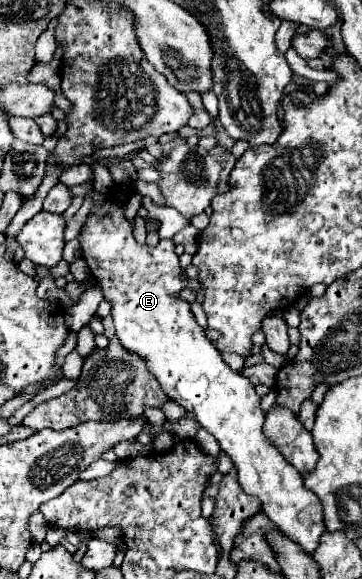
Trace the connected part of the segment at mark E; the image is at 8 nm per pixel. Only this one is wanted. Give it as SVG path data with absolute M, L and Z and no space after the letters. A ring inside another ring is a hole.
M126 189L110 193L100 201L100 207L86 217L78 233L82 257L88 265L92 263L92 277L100 281L102 295L112 305L120 343L142 355L166 395L186 411L192 411L196 421L218 439L220 449L232 457L238 469L240 485L248 495L262 501L262 511L278 525L282 535L312 553L318 547L320 535L326 531L320 499L304 487L302 475L264 437L264 413L254 385L222 361L218 349L206 339L206 331L196 323L190 303L180 299L188 275L174 251L176 243L162 239L156 247L140 245L134 239L132 221L124 215L128 199L130 193L126 193Z

